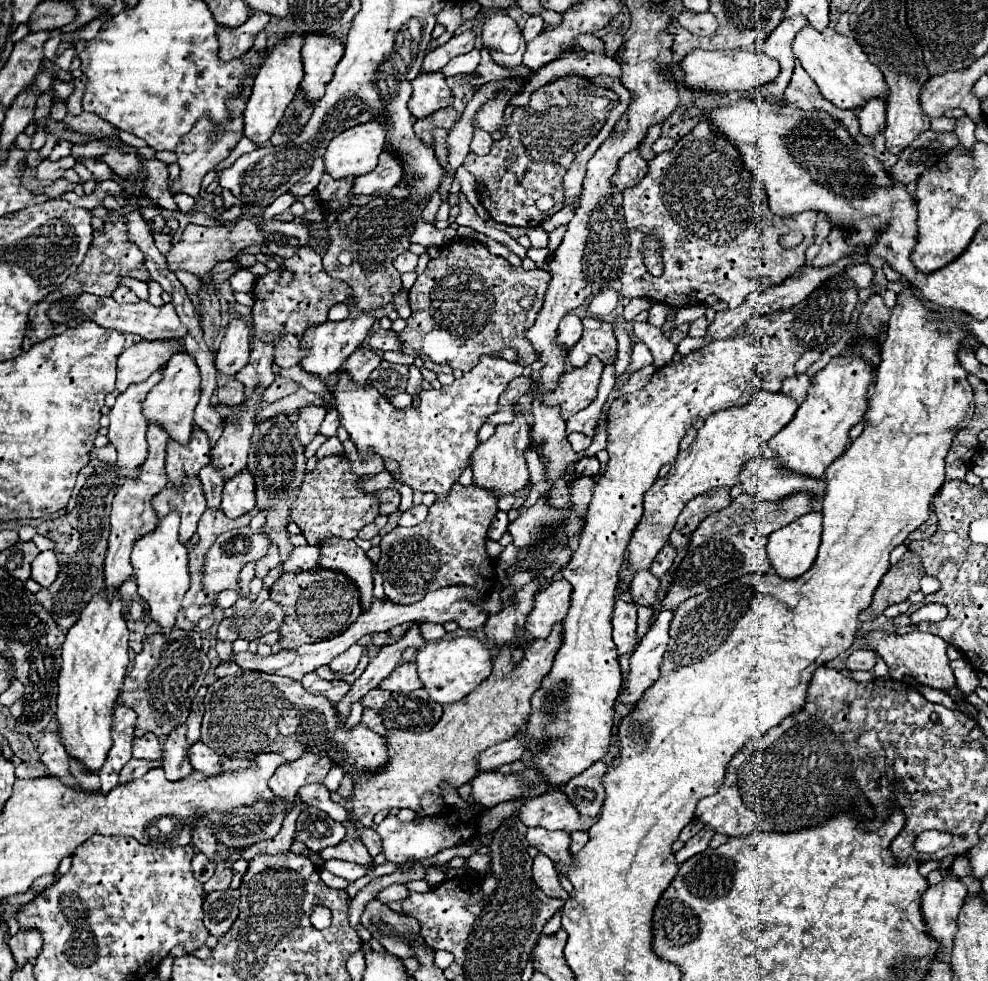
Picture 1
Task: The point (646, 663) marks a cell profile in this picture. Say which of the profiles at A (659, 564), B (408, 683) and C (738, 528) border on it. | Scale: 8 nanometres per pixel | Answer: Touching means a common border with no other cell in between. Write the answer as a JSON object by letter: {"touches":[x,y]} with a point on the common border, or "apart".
{"A":"apart","B":"apart","C":{"touches":[662,610]}}

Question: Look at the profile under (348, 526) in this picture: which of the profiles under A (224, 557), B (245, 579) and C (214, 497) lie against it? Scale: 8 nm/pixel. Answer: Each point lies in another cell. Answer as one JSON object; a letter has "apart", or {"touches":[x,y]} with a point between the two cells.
{"A":"apart","B":"apart","C":"apart"}

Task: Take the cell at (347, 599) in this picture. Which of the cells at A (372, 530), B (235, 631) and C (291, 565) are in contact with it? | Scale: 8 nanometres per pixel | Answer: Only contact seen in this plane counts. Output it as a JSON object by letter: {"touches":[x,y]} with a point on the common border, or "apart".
{"A":"apart","B":{"touches":[282,609]},"C":{"touches":[302,571]}}

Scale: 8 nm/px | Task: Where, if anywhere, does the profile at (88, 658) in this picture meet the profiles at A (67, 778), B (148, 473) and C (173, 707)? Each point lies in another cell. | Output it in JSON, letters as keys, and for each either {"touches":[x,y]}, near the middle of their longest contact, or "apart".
{"A":{"touches":[62,744]},"B":{"touches":[107,597]},"C":{"touches":[121,687]}}

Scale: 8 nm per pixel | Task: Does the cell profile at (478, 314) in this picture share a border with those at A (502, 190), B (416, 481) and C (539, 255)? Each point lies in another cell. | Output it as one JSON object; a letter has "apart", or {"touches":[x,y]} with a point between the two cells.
{"A":"apart","B":{"touches":[481,358]},"C":{"touches":[541,269]}}

